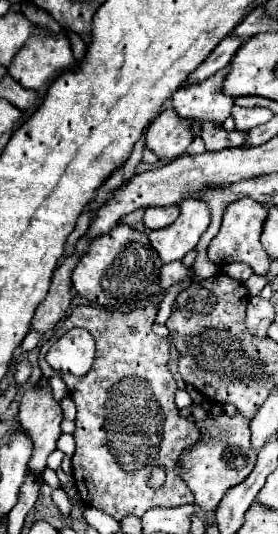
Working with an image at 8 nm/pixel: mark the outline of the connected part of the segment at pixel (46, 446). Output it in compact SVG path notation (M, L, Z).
M27 390L23 400L21 400L21 406L19 406L19 426L21 430L29 436L29 440L33 442L33 456L29 460L29 472L41 480L43 476L43 470L47 468L47 456L57 448L57 438L61 434L61 420L63 420L63 412L61 412L61 406L59 402L53 400L53 394L51 392L45 392L45 390Z

